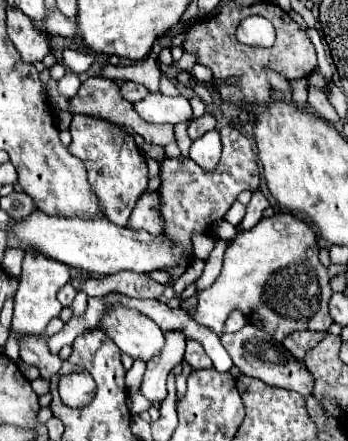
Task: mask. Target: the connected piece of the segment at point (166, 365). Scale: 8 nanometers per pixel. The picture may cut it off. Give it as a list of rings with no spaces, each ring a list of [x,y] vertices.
[[[165,333],[165,347],[159,355],[155,355],[147,363],[147,371],[143,375],[141,383],[141,393],[147,397],[147,401],[153,403],[163,403],[167,397],[167,387],[165,379],[169,371],[183,361],[183,351],[185,351],[185,337],[181,333]]]

